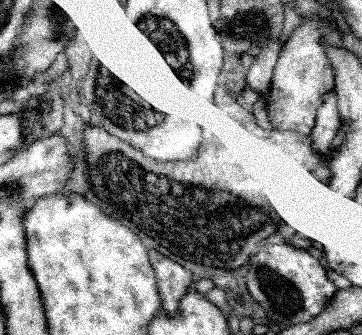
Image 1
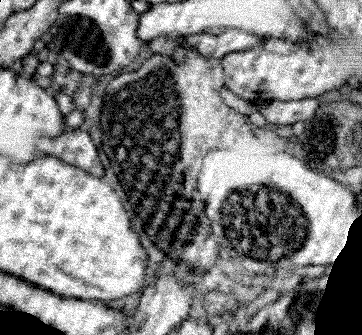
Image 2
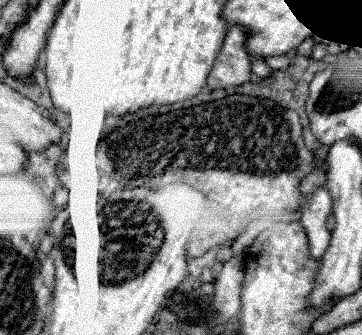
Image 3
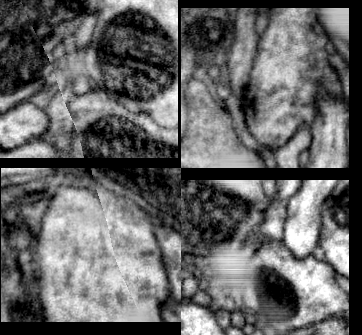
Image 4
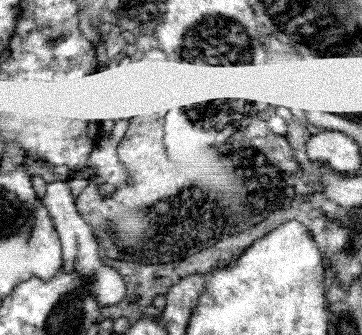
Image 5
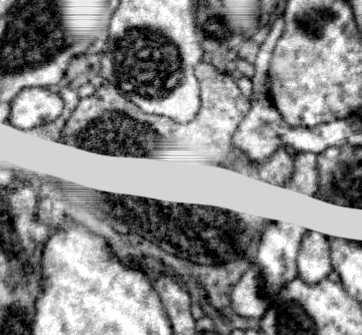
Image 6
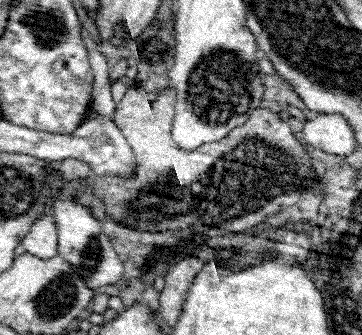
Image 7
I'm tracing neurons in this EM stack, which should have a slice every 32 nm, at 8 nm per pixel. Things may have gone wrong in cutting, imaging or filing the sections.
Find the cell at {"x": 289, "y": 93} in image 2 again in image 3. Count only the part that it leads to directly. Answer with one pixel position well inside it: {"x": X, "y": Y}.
{"x": 276, "y": 316}

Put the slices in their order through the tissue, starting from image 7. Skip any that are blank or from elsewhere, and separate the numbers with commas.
7, 6, 5, 4, 3, 2, 1

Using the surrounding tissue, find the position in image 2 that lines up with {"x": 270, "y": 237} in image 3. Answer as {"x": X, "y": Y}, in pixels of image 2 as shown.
{"x": 237, "y": 84}

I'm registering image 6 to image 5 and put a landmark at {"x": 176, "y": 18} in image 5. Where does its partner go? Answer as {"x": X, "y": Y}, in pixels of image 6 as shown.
{"x": 186, "y": 35}

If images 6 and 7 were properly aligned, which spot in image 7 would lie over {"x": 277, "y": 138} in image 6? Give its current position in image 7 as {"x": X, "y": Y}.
{"x": 85, "y": 148}

